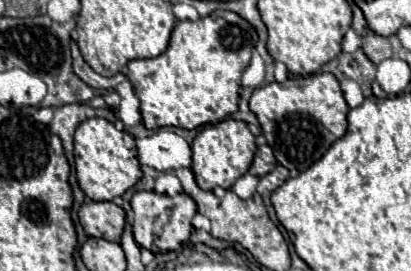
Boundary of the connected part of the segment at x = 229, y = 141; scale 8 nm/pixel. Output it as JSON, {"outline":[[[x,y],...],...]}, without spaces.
{"outline":[[[226,118],[218,124],[204,126],[192,142],[192,172],[202,190],[212,190],[216,186],[232,188],[232,184],[244,176],[252,164],[256,152],[254,134],[246,122]]]}

